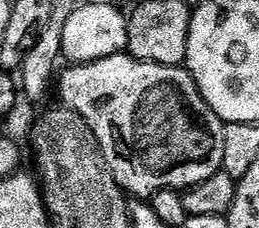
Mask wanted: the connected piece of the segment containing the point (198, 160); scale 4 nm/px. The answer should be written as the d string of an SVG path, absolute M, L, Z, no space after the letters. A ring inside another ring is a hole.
M128 53L118 54L110 57L104 57L102 60L94 60L86 64L73 64L66 67L67 71L61 75L56 83L56 93L60 98L61 106L70 107L76 113L80 113L80 117L84 117L84 121L92 129L92 133L96 133L100 149L106 158L106 164L109 165L110 171L116 177L116 181L122 190L130 197L151 197L158 191L170 190L176 192L184 192L190 187L200 185L204 181L208 181L208 177L212 177L222 169L224 161L224 129L226 124L212 108L208 105L208 101L204 101L204 97L200 93L200 89L196 85L196 81L190 76L185 66L169 67L168 65L156 65L155 63L141 63L138 59L134 59Z

